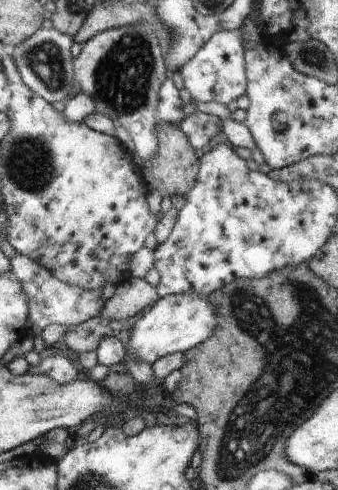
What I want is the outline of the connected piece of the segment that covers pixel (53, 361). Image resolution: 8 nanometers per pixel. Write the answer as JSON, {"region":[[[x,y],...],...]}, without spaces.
{"region":[[[53,350],[45,352],[40,363],[33,367],[30,366],[27,373],[34,376],[45,375],[54,381],[55,385],[67,385],[68,382],[83,377],[78,371],[78,365],[74,365],[70,357],[55,355]]]}

